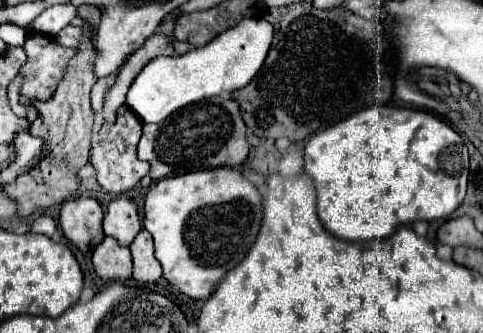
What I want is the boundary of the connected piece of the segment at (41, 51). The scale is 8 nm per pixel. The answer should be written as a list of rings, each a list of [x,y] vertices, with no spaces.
[[[28,33],[24,43],[28,61],[20,69],[26,75],[22,85],[22,95],[28,99],[48,101],[64,75],[68,59],[76,53],[74,49],[64,49],[56,45],[52,37],[40,33]]]

